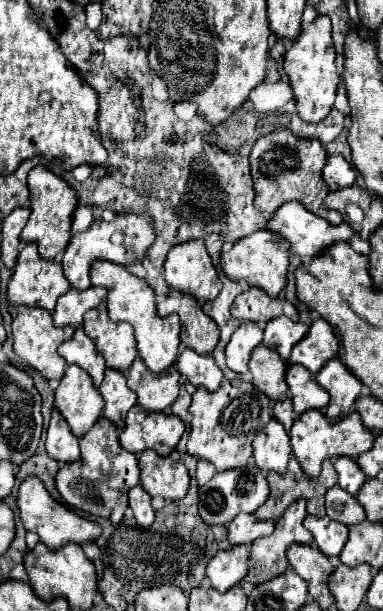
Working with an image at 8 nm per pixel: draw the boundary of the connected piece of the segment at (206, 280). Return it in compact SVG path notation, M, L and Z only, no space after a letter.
M203 240L177 244L165 260L165 280L169 288L187 292L199 302L213 300L221 292L221 280Z

